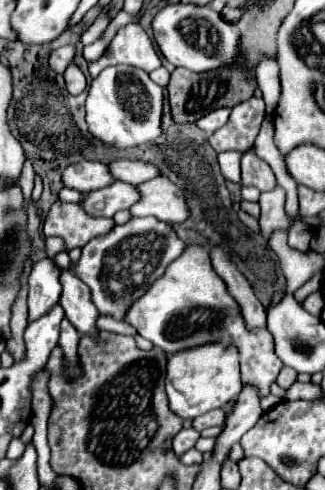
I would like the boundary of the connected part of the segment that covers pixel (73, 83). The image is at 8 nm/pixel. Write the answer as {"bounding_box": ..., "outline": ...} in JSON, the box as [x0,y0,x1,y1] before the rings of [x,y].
{"bounding_box":[64,64,86,96],"outline":[[[76,64],[68,66],[68,70],[64,72],[64,78],[66,78],[68,92],[74,96],[78,96],[86,88],[86,76],[80,72],[80,68]]]}

